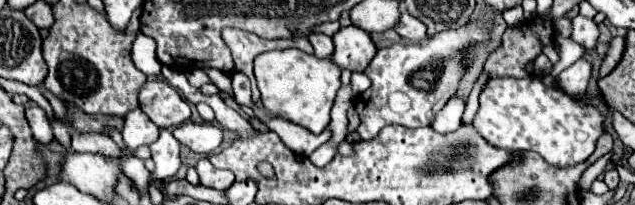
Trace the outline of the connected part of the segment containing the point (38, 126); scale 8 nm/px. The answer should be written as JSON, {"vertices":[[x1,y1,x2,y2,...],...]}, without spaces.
{"vertices":[[33,106,33,110,27,110,25,114,27,114,27,118,29,118,29,124,31,124,31,128,33,128,33,136,35,136,37,140,41,138,41,134,47,134,47,132,51,130,45,112,43,112,39,106]]}

